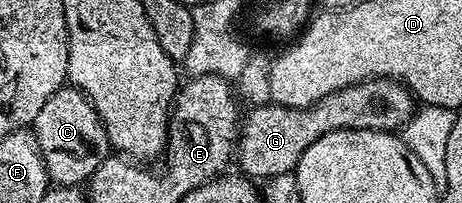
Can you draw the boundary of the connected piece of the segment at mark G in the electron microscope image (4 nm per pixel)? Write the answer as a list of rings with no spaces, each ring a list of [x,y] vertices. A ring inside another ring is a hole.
[[[376,78],[340,89],[327,99],[312,104],[309,109],[269,106],[251,106],[240,123],[236,155],[239,160],[242,158],[241,174],[254,181],[265,181],[272,175],[291,174],[300,157],[304,157],[304,149],[308,149],[312,141],[324,137],[324,133],[340,129],[394,133],[405,127],[416,112],[416,100],[403,84],[396,79]]]

